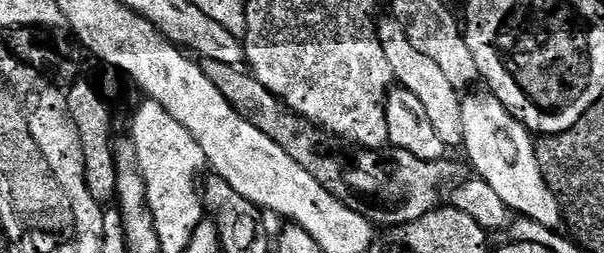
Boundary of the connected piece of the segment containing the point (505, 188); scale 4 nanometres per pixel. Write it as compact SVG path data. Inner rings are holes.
M482 90L476 96L462 97L463 102L463 142L462 151L467 151L466 163L473 169L478 179L489 182L493 191L497 193L501 202L510 208L512 213L524 216L543 228L555 228L562 225L565 220L563 206L559 197L551 191L551 187L545 182L545 174L539 165L539 159L535 153L536 141L527 127L490 91Z

